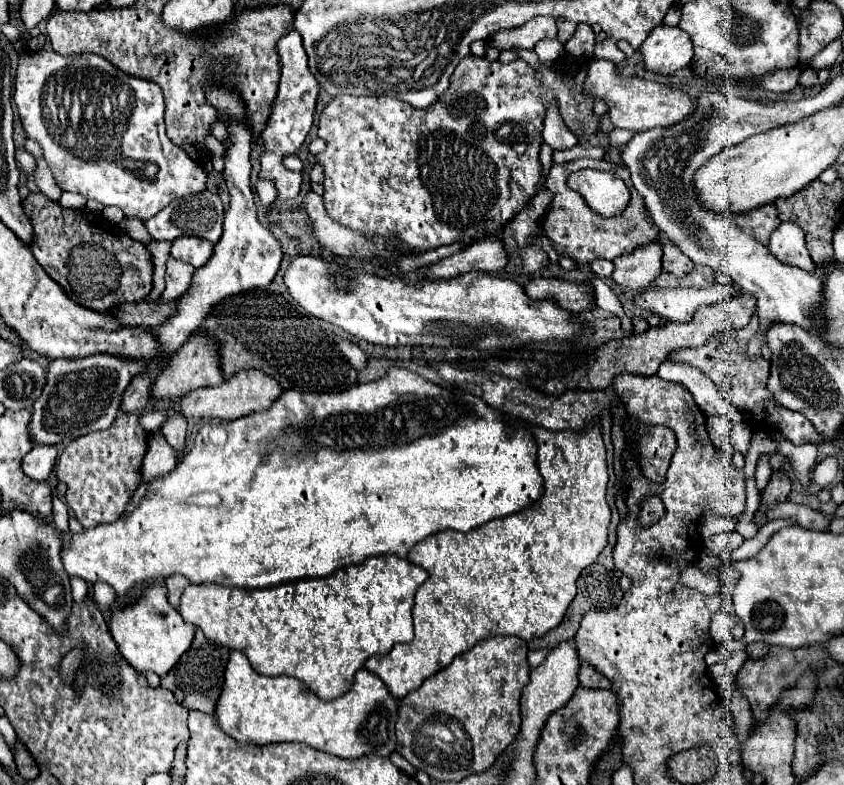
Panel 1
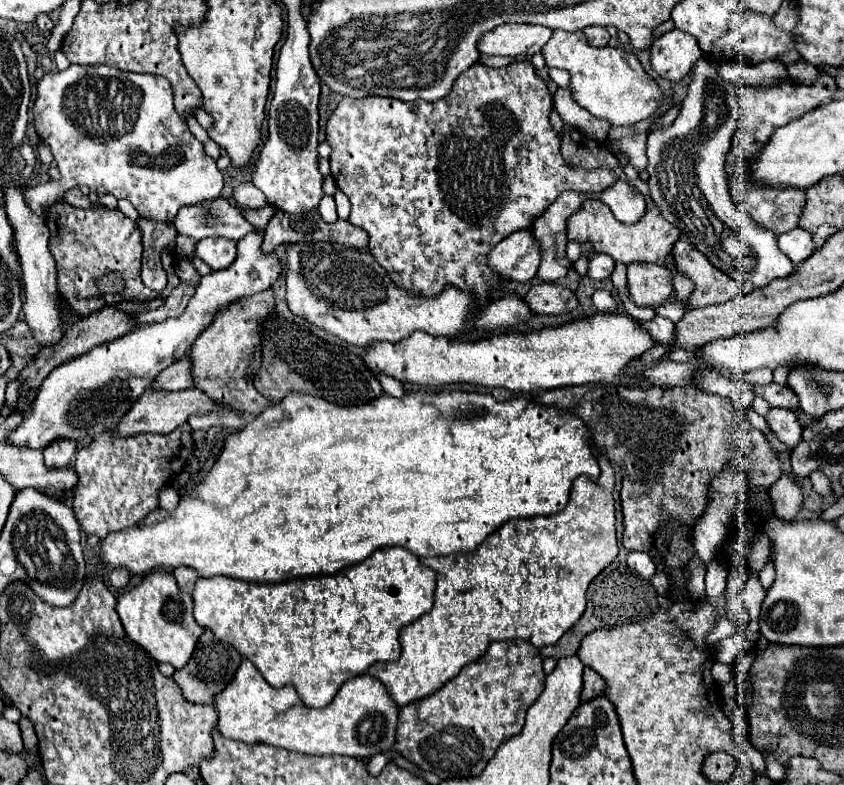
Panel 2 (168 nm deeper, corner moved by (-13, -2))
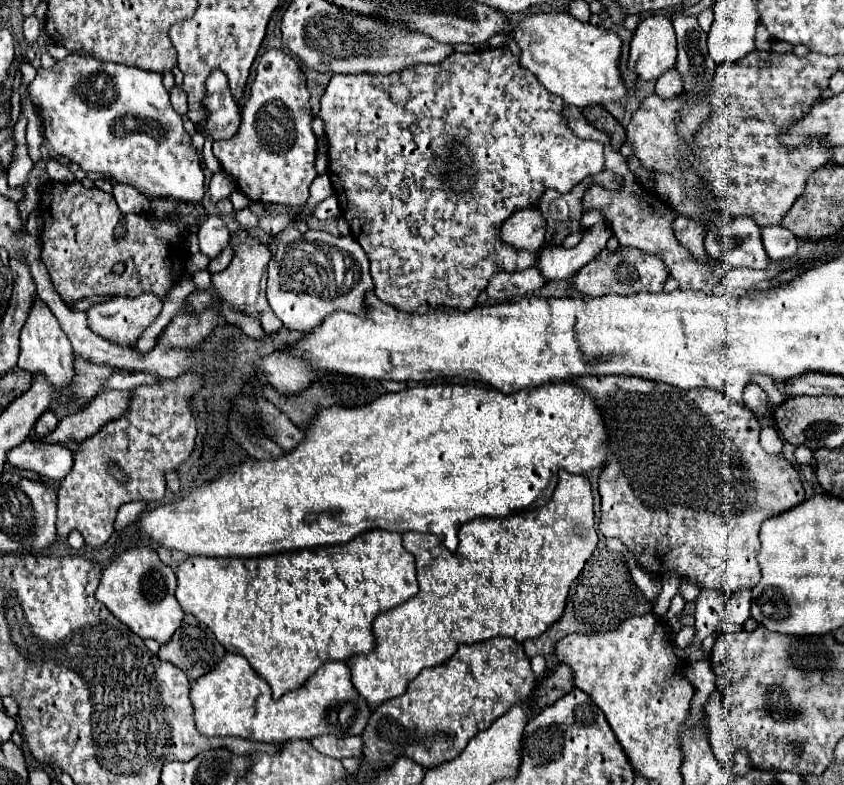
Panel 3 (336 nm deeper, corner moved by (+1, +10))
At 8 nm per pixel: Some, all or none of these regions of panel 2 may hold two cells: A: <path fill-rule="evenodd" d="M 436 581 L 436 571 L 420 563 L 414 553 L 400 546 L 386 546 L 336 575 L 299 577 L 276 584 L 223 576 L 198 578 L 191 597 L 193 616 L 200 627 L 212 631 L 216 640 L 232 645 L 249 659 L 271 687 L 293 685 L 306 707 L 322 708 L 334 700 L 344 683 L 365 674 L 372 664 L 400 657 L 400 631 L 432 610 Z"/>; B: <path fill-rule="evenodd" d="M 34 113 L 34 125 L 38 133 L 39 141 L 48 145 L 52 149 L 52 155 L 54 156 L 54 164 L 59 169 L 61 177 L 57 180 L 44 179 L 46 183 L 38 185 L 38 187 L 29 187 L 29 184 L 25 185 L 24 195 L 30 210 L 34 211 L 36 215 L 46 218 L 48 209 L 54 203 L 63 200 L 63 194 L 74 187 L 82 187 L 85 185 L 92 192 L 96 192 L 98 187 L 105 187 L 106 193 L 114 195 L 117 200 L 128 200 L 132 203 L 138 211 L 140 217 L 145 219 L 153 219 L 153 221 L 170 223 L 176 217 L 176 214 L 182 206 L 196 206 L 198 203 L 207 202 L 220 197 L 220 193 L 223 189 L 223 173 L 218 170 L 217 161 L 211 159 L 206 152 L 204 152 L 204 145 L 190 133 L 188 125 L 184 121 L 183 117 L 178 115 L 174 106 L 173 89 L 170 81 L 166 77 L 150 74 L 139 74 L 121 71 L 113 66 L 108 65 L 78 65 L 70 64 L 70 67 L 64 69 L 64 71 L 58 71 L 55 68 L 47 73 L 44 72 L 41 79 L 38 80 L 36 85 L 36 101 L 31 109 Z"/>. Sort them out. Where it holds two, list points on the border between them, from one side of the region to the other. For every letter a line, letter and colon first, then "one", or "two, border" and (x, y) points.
A: one
B: one

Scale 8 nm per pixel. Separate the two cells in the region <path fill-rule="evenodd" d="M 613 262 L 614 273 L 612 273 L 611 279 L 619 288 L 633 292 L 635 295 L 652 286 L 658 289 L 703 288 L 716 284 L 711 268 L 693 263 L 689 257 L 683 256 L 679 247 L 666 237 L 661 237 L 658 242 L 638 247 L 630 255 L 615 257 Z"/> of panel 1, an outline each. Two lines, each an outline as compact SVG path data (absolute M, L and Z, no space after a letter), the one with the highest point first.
M661 237L659 242L662 250L662 271L654 281L655 288L703 288L716 284L711 268L693 263L668 238Z
M660 242L638 247L630 255L614 259L614 273L611 275L616 285L624 291L636 294L654 286L654 281L662 271L662 250Z

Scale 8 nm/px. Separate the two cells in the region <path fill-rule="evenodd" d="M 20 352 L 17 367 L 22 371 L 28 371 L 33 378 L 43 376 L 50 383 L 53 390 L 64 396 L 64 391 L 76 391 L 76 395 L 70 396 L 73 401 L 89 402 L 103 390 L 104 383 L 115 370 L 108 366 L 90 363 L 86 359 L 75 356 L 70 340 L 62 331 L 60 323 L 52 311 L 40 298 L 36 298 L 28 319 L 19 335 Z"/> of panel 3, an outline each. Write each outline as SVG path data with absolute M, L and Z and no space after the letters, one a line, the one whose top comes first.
M40 298L35 299L26 324L20 332L19 340L20 352L17 367L22 371L28 371L33 378L43 376L60 396L64 396L66 389L67 392L70 391L75 374L75 353L58 319Z
M75 356L74 370L70 391L76 391L76 395L70 396L69 399L85 403L94 399L97 393L103 390L105 381L115 373L115 370L108 365L98 366L80 356Z

